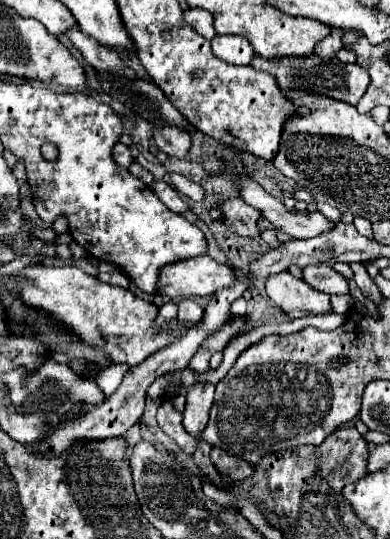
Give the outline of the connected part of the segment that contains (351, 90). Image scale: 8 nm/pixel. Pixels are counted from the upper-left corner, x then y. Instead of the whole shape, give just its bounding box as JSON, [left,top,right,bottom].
[251,50,369,104]

